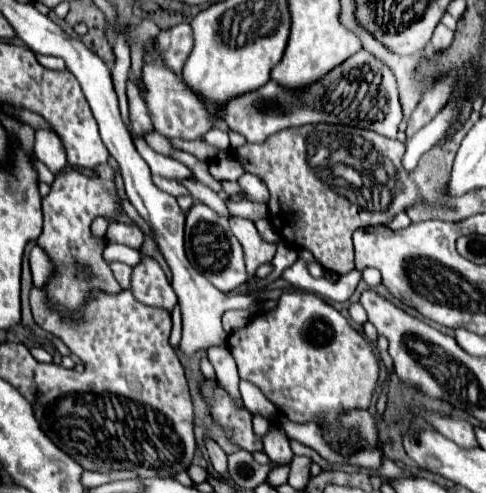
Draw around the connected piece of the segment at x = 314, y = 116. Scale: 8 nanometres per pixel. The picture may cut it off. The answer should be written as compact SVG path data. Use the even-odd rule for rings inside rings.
M358 50L326 76L300 90L286 90L278 82L270 80L260 90L236 96L222 106L214 106L208 100L202 102L210 112L216 112L230 130L246 136L248 142L262 142L280 130L320 122L364 128L386 138L396 138L396 128L404 118L394 72L366 50Z

